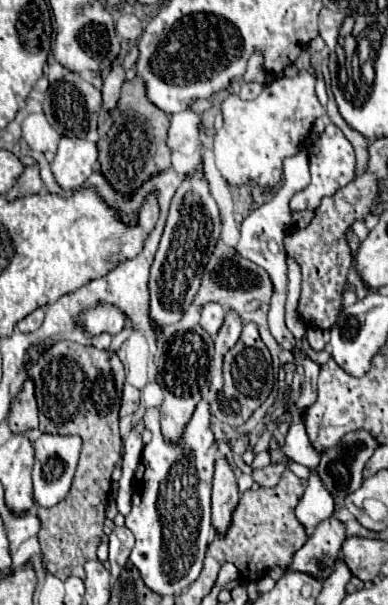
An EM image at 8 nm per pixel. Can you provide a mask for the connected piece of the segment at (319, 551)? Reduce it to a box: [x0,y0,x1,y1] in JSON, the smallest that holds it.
[269,517,345,581]

